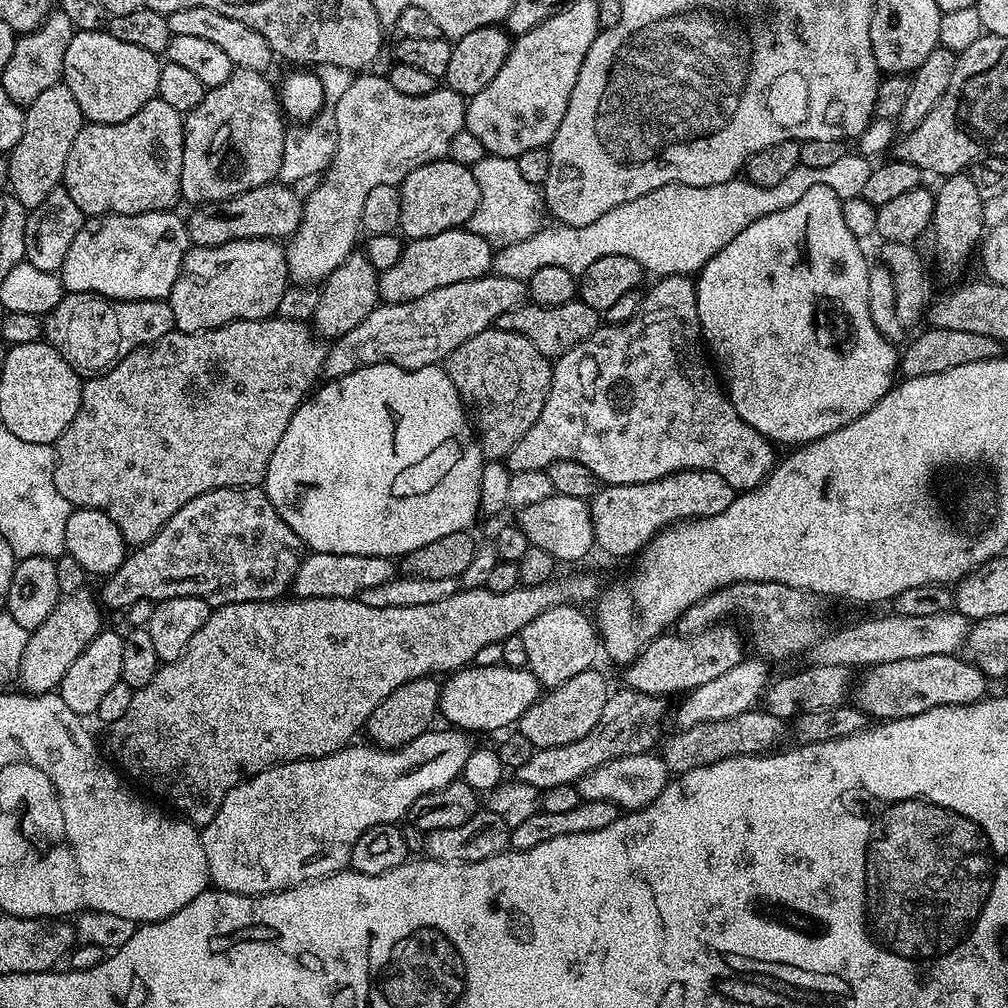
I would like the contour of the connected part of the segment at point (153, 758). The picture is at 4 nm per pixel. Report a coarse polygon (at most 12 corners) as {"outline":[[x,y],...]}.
{"outline":[[588,572],[409,608],[221,604],[111,759],[197,826],[349,747]]}

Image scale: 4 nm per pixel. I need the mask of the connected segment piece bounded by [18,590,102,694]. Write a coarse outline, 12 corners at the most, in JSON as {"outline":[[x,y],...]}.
{"outline":[[91,591],[54,606],[30,633],[18,684],[56,692],[102,631]]}

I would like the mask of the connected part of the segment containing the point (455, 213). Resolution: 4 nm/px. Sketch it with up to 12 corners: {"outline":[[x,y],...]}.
{"outline":[[447,158],[398,187],[408,240],[467,225],[480,191],[471,167]]}

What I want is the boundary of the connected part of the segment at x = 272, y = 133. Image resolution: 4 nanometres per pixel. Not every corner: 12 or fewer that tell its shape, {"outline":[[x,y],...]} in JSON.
{"outline":[[233,67],[184,116],[180,194],[279,177],[277,85]]}

